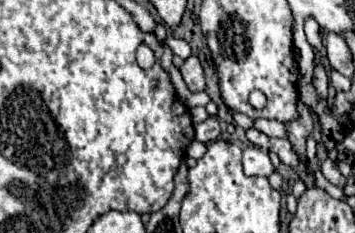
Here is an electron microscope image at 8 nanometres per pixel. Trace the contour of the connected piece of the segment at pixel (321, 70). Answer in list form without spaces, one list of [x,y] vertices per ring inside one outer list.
[[[316,62],[314,76],[312,76],[312,86],[316,88],[316,92],[318,92],[320,98],[328,96],[328,74],[326,74],[326,68],[320,62]]]

